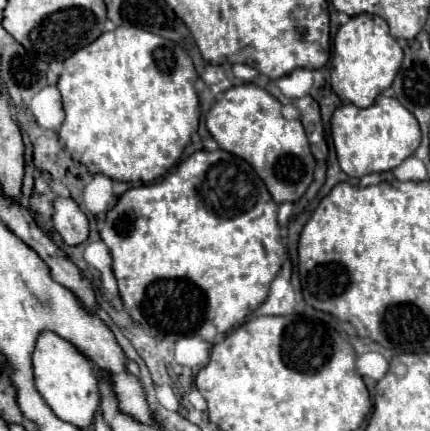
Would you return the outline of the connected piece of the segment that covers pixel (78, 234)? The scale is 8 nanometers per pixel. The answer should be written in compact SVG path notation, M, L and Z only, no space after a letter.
M70 197L54 199L52 225L62 235L64 243L68 243L68 245L80 245L88 239L88 219L80 211L76 201Z

